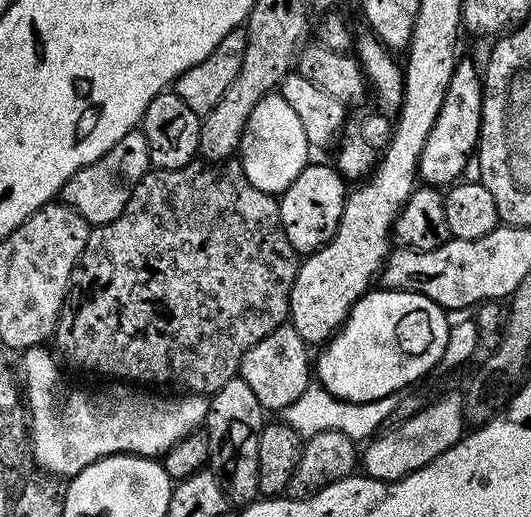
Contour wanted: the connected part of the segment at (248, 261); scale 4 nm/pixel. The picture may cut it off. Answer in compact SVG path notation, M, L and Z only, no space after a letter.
M193 161L178 169L149 169L134 185L126 209L114 221L93 226L88 233L88 240L82 249L80 259L72 270L72 279L68 282L68 292L56 322L54 336L55 350L65 364L77 367L80 371L93 371L96 375L109 375L112 379L125 379L125 384L157 383L160 387L181 387L184 393L197 397L211 397L222 389L230 380L237 378L242 357L262 337L274 333L274 329L285 326L288 314L288 298L296 280L296 270L301 260L290 245L282 229L282 217L277 196L267 195L262 189L250 185L246 173L239 162Z

